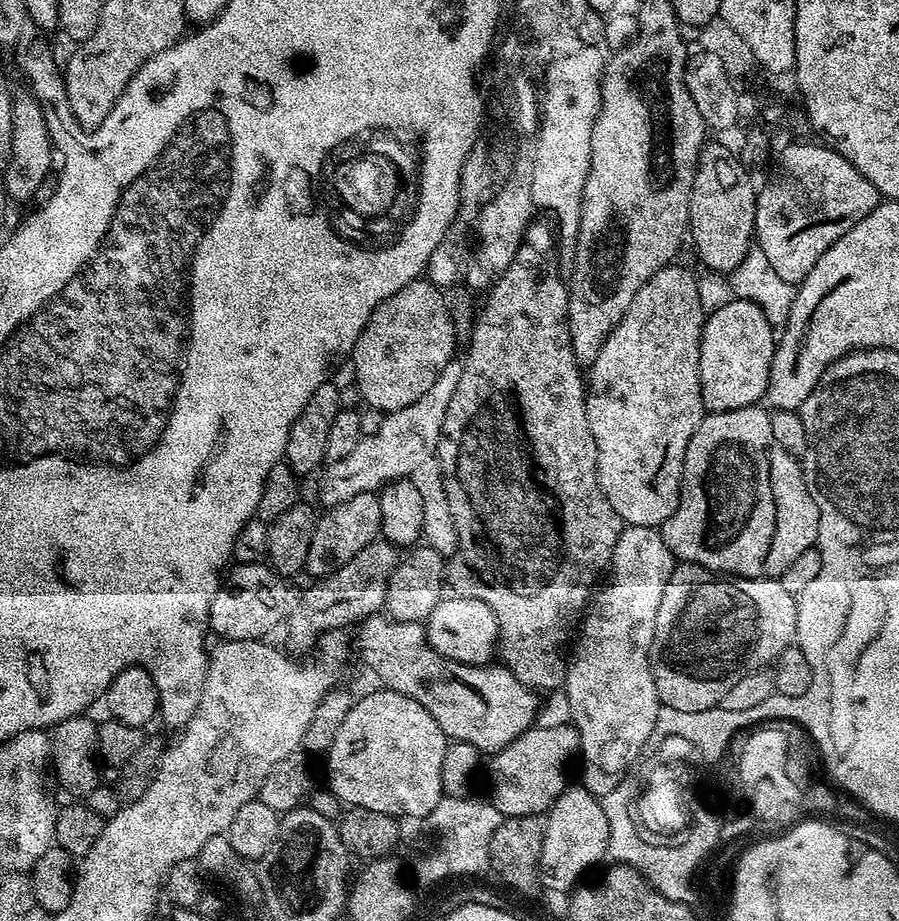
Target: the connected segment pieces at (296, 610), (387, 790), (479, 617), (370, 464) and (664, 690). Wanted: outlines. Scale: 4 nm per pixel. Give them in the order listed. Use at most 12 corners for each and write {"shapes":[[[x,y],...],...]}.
{"shapes":[[[371,540],[317,579],[286,617],[287,647],[384,608],[397,545]],[[406,694],[357,699],[326,753],[344,806],[427,818],[450,741]],[[448,594],[428,615],[429,646],[486,664],[500,624],[478,598]],[[452,359],[418,402],[387,413],[319,473],[329,509],[433,459],[462,378]],[[681,563],[650,659],[661,705],[719,708],[796,638],[778,578]]]}

